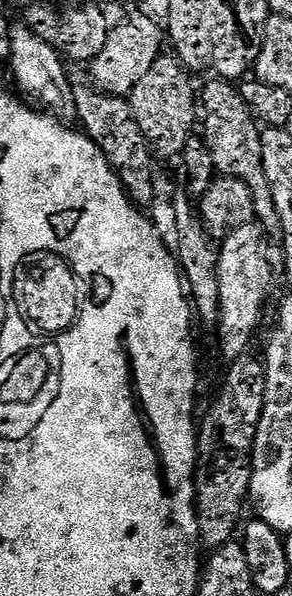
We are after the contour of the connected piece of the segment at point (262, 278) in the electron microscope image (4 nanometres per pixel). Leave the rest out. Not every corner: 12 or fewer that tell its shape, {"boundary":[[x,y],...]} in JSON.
{"boundary":[[251,223],[218,250],[218,341],[251,348],[274,285],[267,230]]}

